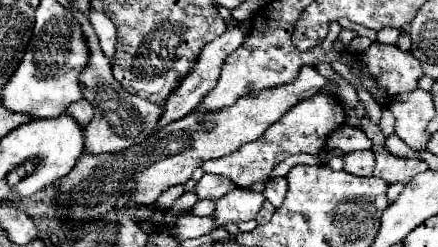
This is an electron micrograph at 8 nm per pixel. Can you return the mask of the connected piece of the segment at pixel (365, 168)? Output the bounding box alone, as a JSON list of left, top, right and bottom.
[344,149,374,177]

